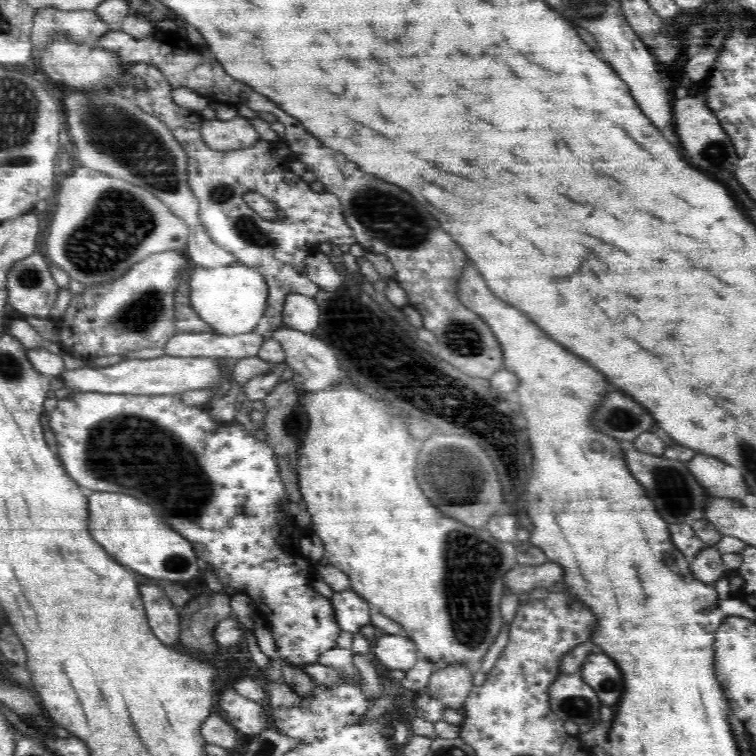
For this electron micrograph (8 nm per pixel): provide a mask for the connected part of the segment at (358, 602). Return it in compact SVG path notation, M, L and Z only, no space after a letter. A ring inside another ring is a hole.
M350 589L335 592L331 598L331 606L341 630L355 634L360 632L362 626L371 624L370 605Z

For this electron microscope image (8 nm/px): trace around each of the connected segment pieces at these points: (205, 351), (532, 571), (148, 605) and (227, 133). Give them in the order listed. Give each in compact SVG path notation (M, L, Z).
M256 331L226 335L218 333L176 333L165 344L165 354L176 357L248 358L256 356L264 335Z
M554 561L543 565L532 566L520 563L504 575L505 588L512 593L528 593L535 588L548 588L561 582L564 577L564 567Z
M139 585L139 595L145 606L151 630L165 644L178 644L180 621L175 605L160 585Z
M240 115L232 120L205 121L201 125L203 141L214 150L235 151L254 146L260 139L258 131Z

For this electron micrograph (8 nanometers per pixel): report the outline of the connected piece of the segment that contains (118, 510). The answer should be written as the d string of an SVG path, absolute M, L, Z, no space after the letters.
M88 492L90 498L90 535L104 546L104 550L128 569L149 579L192 580L200 572L200 560L194 552L193 542L186 540L166 524L148 504L120 494Z

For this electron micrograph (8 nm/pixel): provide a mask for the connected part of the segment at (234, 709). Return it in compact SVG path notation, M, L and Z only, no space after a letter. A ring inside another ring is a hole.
M226 688L218 696L218 708L224 710L225 720L244 735L258 737L270 728L270 714L260 703L240 696L234 688Z

